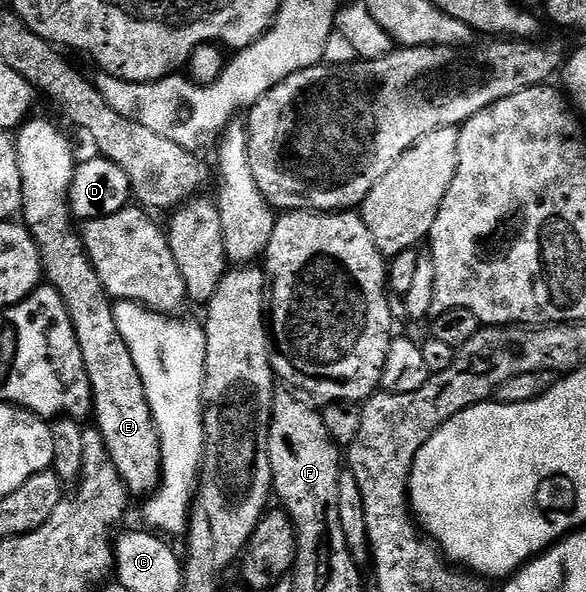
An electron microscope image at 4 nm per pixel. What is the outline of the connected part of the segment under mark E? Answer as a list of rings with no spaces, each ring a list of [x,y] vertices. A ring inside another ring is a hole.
[[[36,116],[24,121],[17,128],[16,145],[22,181],[20,218],[38,246],[45,281],[53,286],[68,308],[68,316],[72,320],[72,328],[80,344],[80,352],[84,356],[90,391],[94,397],[92,418],[98,421],[95,422],[96,429],[101,432],[104,444],[108,448],[108,456],[112,456],[112,464],[116,464],[116,472],[120,472],[127,490],[134,496],[138,494],[149,496],[158,489],[158,484],[162,480],[160,436],[154,423],[152,408],[148,404],[148,396],[144,392],[144,380],[140,372],[136,372],[136,360],[132,360],[132,352],[128,352],[128,344],[124,344],[124,336],[120,336],[120,328],[116,328],[114,302],[107,294],[104,284],[100,284],[100,276],[94,271],[90,255],[86,252],[86,245],[82,243],[76,219],[70,212],[70,189],[76,165],[74,146],[70,143],[69,136],[52,119]]]

